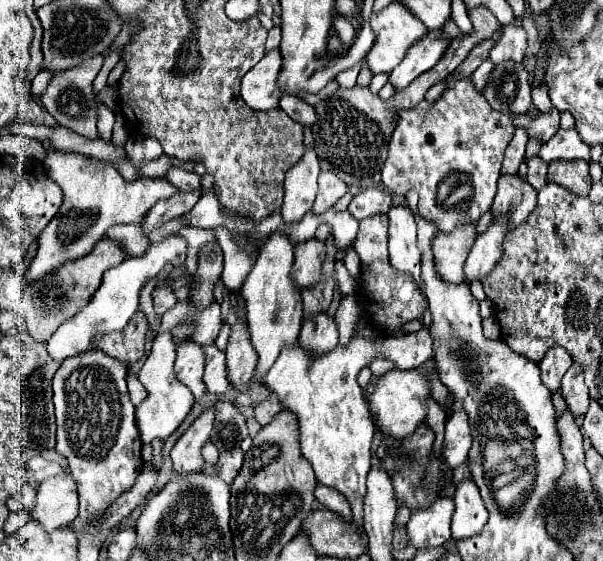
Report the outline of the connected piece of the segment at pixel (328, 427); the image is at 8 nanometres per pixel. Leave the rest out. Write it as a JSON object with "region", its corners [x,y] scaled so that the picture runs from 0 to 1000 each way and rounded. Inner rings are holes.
{"region":[[[706,581],[687,595],[660,602],[643,599],[630,610],[614,610],[590,599],[574,620],[561,617],[531,638],[517,638],[517,631],[491,613],[484,620],[471,620],[441,667],[441,692],[464,709],[471,727],[494,742],[498,799],[521,831],[527,859],[551,866],[574,884],[584,906],[587,934],[597,941],[602,938],[602,895],[607,848],[614,838],[620,752],[590,670],[627,631],[650,642],[660,656],[693,656],[706,642],[720,638],[720,602]]]}

